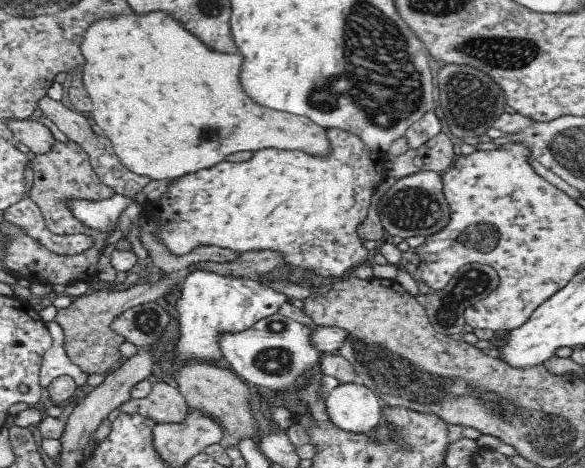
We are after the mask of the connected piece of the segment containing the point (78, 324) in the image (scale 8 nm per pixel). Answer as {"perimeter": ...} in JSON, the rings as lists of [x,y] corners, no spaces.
{"perimeter":[[[163,277],[154,285],[137,285],[127,291],[98,291],[91,295],[80,296],[71,306],[59,310],[53,320],[63,326],[65,350],[71,361],[86,374],[103,374],[109,371],[111,365],[119,365],[121,361],[119,345],[126,339],[110,328],[111,320],[131,306],[154,302],[161,296],[165,298],[169,295],[169,291],[180,287],[183,281],[184,277]]]}

